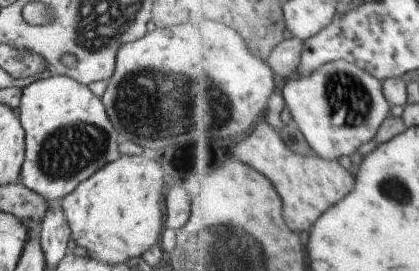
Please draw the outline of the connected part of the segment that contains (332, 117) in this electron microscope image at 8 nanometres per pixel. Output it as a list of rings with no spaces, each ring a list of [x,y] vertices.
[[[348,59],[333,61],[321,71],[315,71],[311,77],[291,77],[283,92],[287,107],[304,134],[312,149],[327,160],[337,160],[343,155],[350,156],[359,151],[361,145],[371,141],[381,125],[390,117],[392,103],[385,95],[384,82],[376,75],[371,75],[364,67]]]

